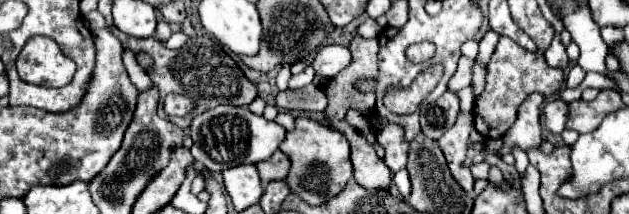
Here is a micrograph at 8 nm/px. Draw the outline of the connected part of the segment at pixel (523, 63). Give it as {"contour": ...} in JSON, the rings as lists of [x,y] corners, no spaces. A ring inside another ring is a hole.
{"contour":[[[500,37],[496,51],[488,63],[486,73],[486,93],[482,93],[474,103],[474,127],[480,135],[488,139],[500,139],[516,121],[516,111],[520,103],[534,91],[550,97],[560,91],[564,75],[560,69],[552,69],[544,63],[542,51],[530,53],[514,43],[510,37]]]}

